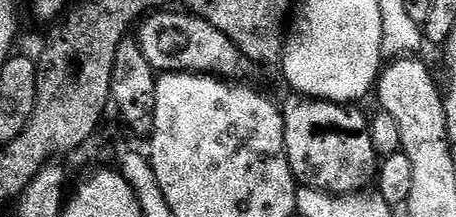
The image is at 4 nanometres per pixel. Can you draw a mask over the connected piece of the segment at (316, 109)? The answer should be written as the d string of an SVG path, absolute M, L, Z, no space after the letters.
M291 95L287 105L282 106L282 110L289 167L300 186L308 189L320 189L326 193L362 193L370 186L367 185L370 181L372 184L376 180L381 158L373 147L368 114L363 114L359 107L351 103L321 101L317 97Z

